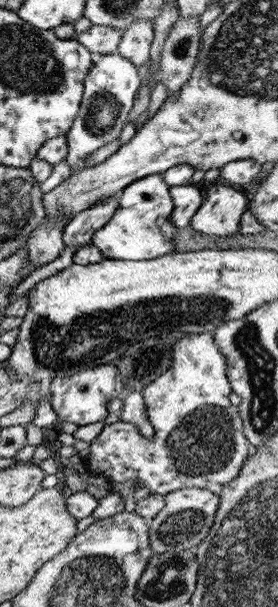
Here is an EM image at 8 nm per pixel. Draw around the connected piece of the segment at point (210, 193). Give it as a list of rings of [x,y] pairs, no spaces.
[[[226,183],[203,186],[204,199],[190,226],[199,233],[231,238],[240,235],[241,217],[248,211],[249,199]]]

